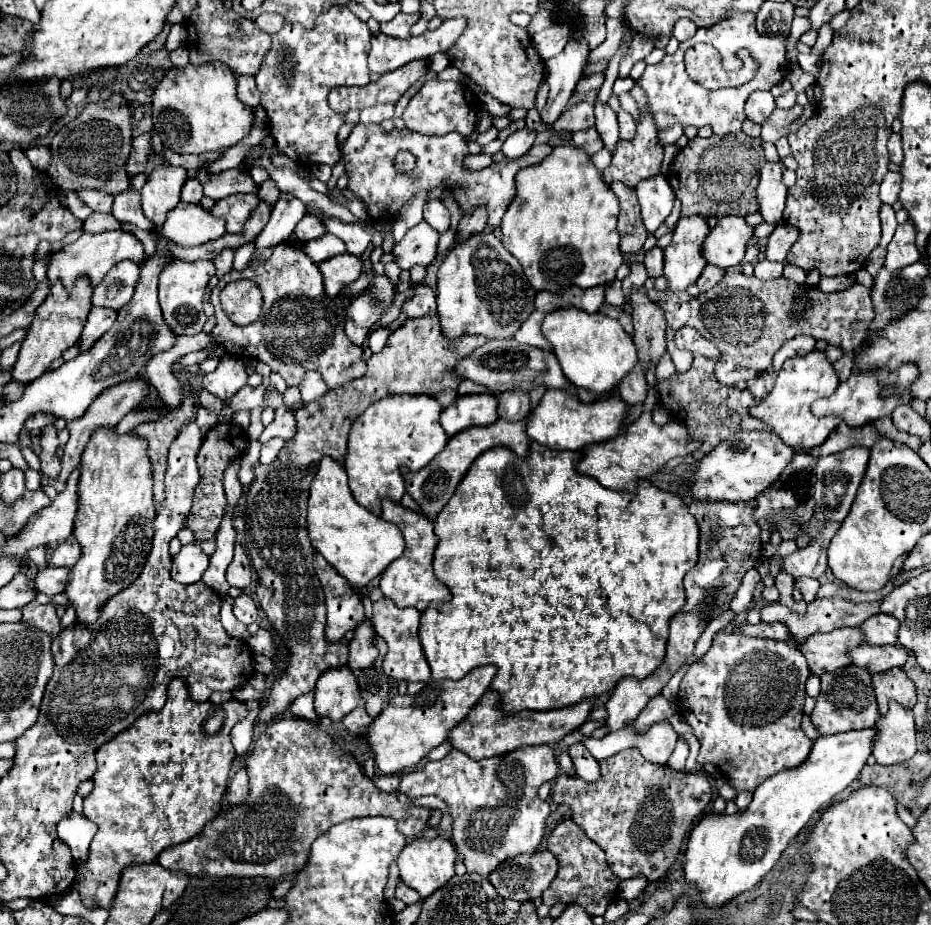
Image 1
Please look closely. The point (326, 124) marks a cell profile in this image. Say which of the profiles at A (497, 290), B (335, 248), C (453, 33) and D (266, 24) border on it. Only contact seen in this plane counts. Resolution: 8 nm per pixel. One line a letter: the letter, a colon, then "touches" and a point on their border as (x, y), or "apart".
A: apart
B: apart
C: touches (367, 55)
D: touches (279, 30)

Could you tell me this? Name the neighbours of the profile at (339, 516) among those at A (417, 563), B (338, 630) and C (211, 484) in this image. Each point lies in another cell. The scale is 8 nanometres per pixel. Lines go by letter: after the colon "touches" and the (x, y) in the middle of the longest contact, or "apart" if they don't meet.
A: touches (403, 539)
B: touches (337, 571)
C: apart

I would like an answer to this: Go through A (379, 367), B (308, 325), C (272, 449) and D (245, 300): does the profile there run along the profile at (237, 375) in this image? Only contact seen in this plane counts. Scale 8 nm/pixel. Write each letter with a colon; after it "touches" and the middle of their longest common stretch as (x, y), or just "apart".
A: apart
B: touches (234, 355)
C: apart
D: apart

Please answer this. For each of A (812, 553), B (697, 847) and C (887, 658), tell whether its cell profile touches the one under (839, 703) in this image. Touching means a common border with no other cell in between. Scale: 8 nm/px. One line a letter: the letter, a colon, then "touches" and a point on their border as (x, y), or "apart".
A: apart
B: touches (847, 730)
C: touches (862, 668)

